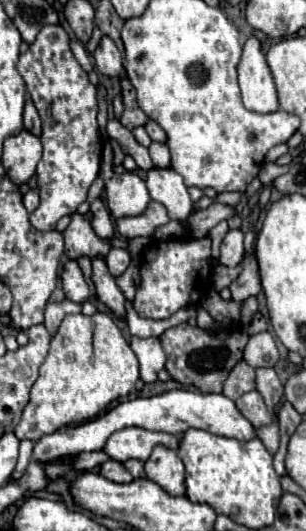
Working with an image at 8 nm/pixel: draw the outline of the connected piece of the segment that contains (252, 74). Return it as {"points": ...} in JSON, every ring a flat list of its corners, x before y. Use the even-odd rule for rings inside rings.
{"points":[[249,37,241,63,239,63,239,87,243,93,243,105,255,113,273,113,279,109,275,83,255,37]]}

